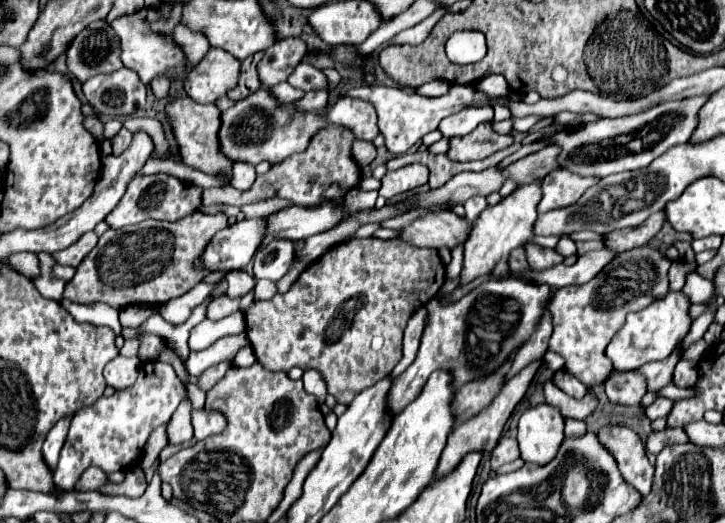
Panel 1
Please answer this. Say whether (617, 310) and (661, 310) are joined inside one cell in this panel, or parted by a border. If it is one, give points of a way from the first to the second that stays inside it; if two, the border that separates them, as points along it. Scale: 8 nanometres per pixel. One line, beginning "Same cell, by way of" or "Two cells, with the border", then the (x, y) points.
Two cells, with the border (606, 348), (624, 326), (628, 313), (641, 311), (648, 307), (648, 305), (663, 299), (669, 293), (669, 290)

